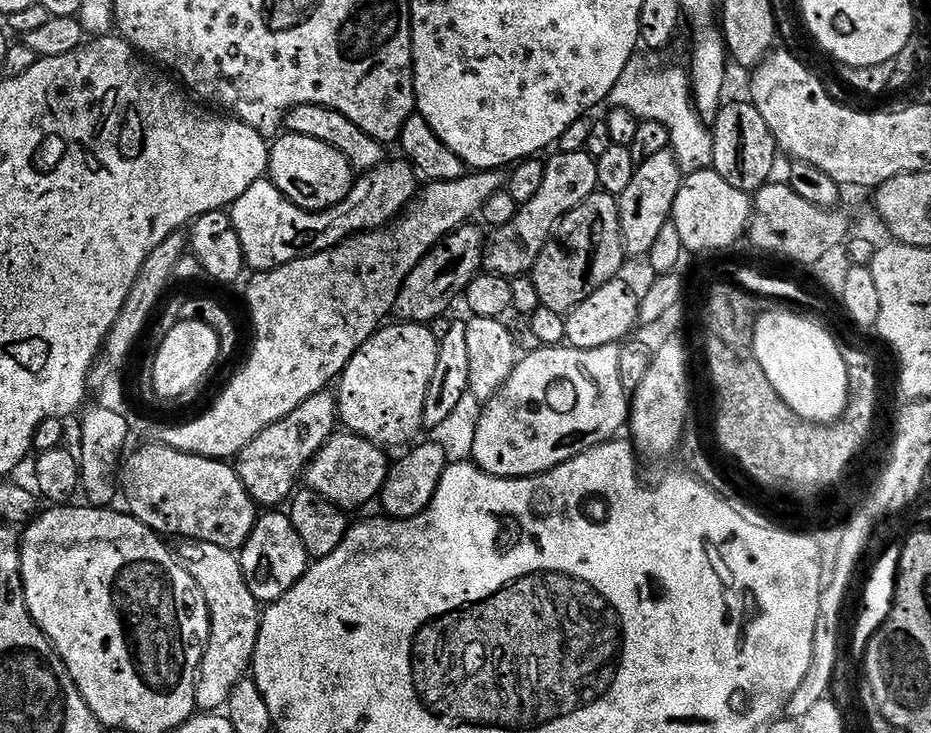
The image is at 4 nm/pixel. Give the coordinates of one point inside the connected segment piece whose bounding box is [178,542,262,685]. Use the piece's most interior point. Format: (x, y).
(235, 615)

